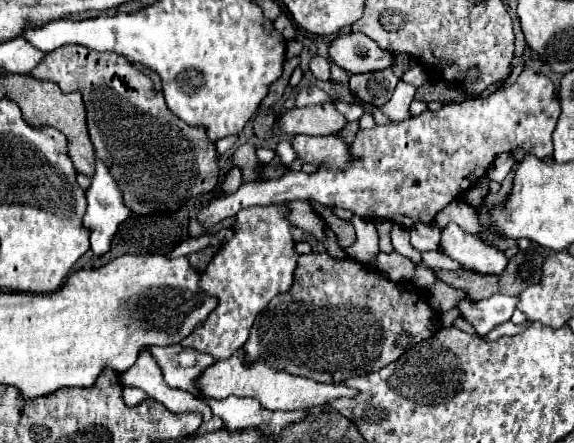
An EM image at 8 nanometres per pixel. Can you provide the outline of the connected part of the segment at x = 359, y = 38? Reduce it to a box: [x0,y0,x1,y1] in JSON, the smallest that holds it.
[330,32,392,74]

